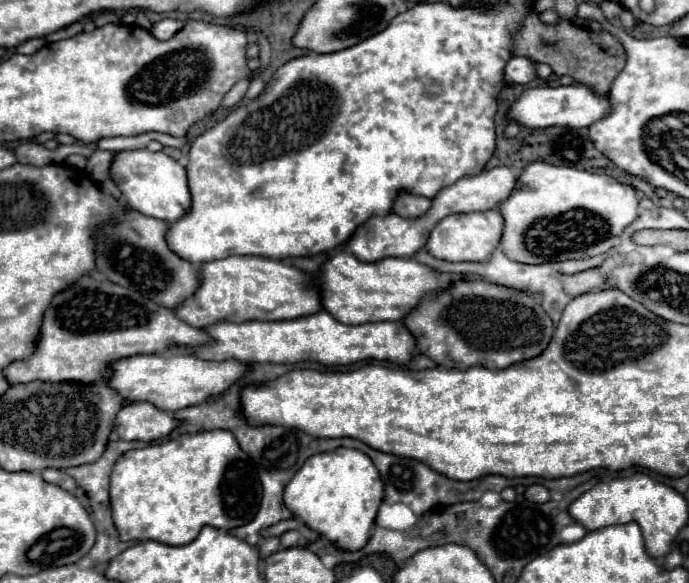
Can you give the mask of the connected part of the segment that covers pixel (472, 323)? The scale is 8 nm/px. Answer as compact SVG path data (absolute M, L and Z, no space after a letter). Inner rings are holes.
M453 281L437 293L425 293L417 307L403 317L403 325L415 337L417 351L441 367L467 369L483 365L505 369L517 361L537 357L553 335L553 321L527 293L489 281Z

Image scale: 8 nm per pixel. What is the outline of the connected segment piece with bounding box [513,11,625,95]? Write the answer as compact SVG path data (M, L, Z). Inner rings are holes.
M535 11L525 17L523 27L517 31L513 55L525 55L537 63L547 63L551 65L555 75L569 75L575 81L593 87L593 91L597 91L599 95L609 93L613 79L625 67L625 49L611 33L595 33L591 29L573 25L571 21L545 25L539 21Z

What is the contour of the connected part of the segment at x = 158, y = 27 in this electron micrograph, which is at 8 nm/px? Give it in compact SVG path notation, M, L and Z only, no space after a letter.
M163 19L163 21L159 21L159 23L155 23L155 25L153 25L151 33L153 33L159 41L167 41L167 39L171 39L177 31L181 31L181 27L183 27L183 21Z

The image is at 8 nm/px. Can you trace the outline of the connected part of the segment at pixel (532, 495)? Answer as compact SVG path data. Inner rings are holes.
M531 485L525 491L525 497L533 503L545 503L545 501L549 501L549 489L545 489L543 485Z

